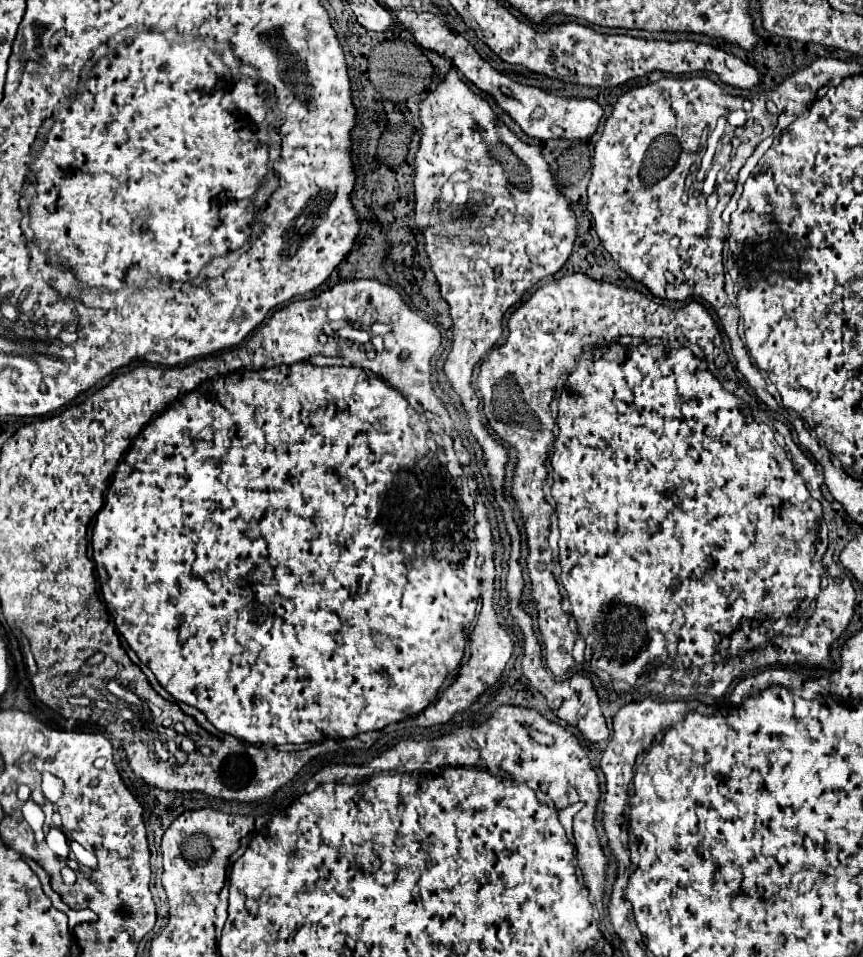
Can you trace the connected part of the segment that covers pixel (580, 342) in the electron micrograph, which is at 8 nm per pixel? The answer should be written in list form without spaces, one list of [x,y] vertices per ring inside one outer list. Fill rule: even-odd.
[[[572,273],[562,279],[552,279],[546,281],[538,291],[532,293],[532,297],[522,303],[508,319],[508,339],[500,345],[494,347],[488,357],[480,365],[478,373],[478,389],[482,393],[482,403],[484,403],[484,415],[488,419],[490,429],[498,433],[502,441],[506,441],[514,451],[516,451],[516,465],[514,465],[514,479],[512,479],[512,497],[522,513],[524,519],[524,529],[526,529],[526,543],[528,543],[528,557],[526,565],[530,571],[532,579],[532,603],[536,607],[538,615],[538,627],[542,635],[542,649],[548,653],[546,665],[548,669],[558,677],[566,677],[575,661],[573,659],[573,648],[576,641],[576,633],[568,627],[568,615],[560,609],[560,591],[558,591],[558,579],[550,567],[552,551],[548,549],[548,525],[550,525],[550,513],[552,507],[544,499],[544,483],[546,483],[546,469],[548,469],[548,457],[554,441],[554,417],[550,411],[550,401],[554,395],[554,387],[560,375],[568,373],[572,369],[572,361],[580,355],[580,351],[600,339],[618,339],[622,335],[632,335],[640,337],[644,341],[650,339],[662,339],[662,343],[672,343],[676,339],[686,339],[690,343],[696,343],[702,347],[706,357],[714,357],[714,365],[720,367],[724,365],[724,345],[718,327],[712,319],[706,307],[698,301],[690,301],[684,307],[670,307],[670,305],[660,305],[652,297],[644,295],[642,291],[636,289],[626,289],[618,287],[614,283],[602,283],[592,279],[590,275],[584,273]]]

